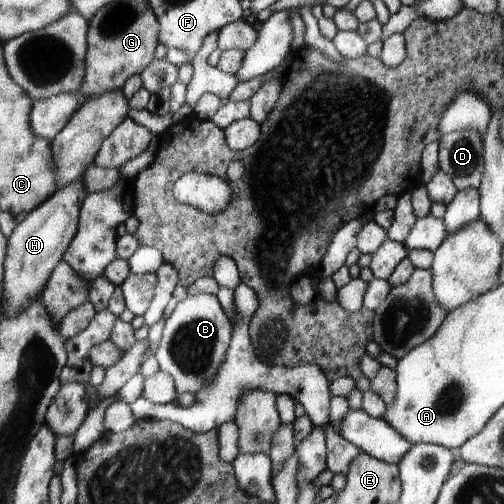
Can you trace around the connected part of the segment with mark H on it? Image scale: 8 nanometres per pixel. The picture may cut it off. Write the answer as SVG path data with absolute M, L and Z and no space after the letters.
M82 177L61 188L16 227L14 234L9 238L5 263L6 317L15 317L32 299L42 298L52 273L65 260L67 250L78 234L82 205L88 195L86 180Z

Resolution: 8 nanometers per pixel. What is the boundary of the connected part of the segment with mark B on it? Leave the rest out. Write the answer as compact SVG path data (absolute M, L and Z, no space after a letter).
M200 293L189 295L178 302L175 311L167 320L161 345L155 356L161 370L174 377L179 394L198 394L226 362L232 344L233 320L226 315L217 295Z

